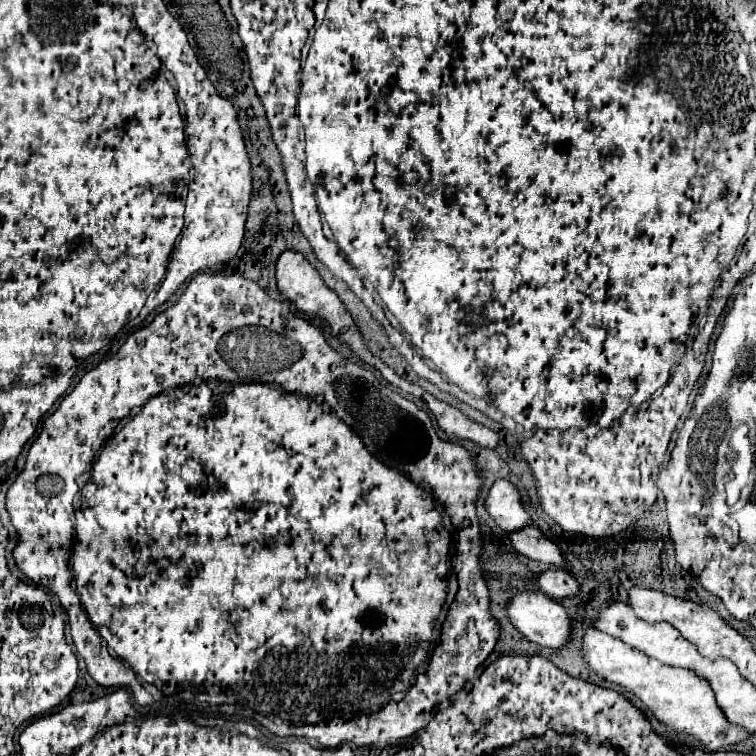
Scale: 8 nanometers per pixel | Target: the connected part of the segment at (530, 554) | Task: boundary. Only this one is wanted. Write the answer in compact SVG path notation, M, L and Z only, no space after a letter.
M526 526L522 530L516 530L510 534L510 542L516 552L524 554L526 558L540 560L546 564L552 564L556 568L564 568L564 558L556 544L552 544L548 538L542 536L542 532L534 526Z

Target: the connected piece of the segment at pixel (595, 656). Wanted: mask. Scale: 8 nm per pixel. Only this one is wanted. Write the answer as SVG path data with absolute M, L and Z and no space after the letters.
M588 628L582 636L582 658L594 674L634 692L666 728L694 736L706 750L720 750L748 736L742 728L738 730L738 726L728 724L714 700L714 692L710 690L708 682L690 670L672 668L654 658L648 658L644 652L596 628Z

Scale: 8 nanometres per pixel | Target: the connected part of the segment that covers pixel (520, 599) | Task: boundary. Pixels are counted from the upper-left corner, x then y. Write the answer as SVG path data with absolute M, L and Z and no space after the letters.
M518 592L514 598L508 600L508 604L504 606L510 624L530 642L544 646L544 648L552 648L558 650L566 644L568 634L570 634L570 620L566 610L552 598L548 598L542 592Z

